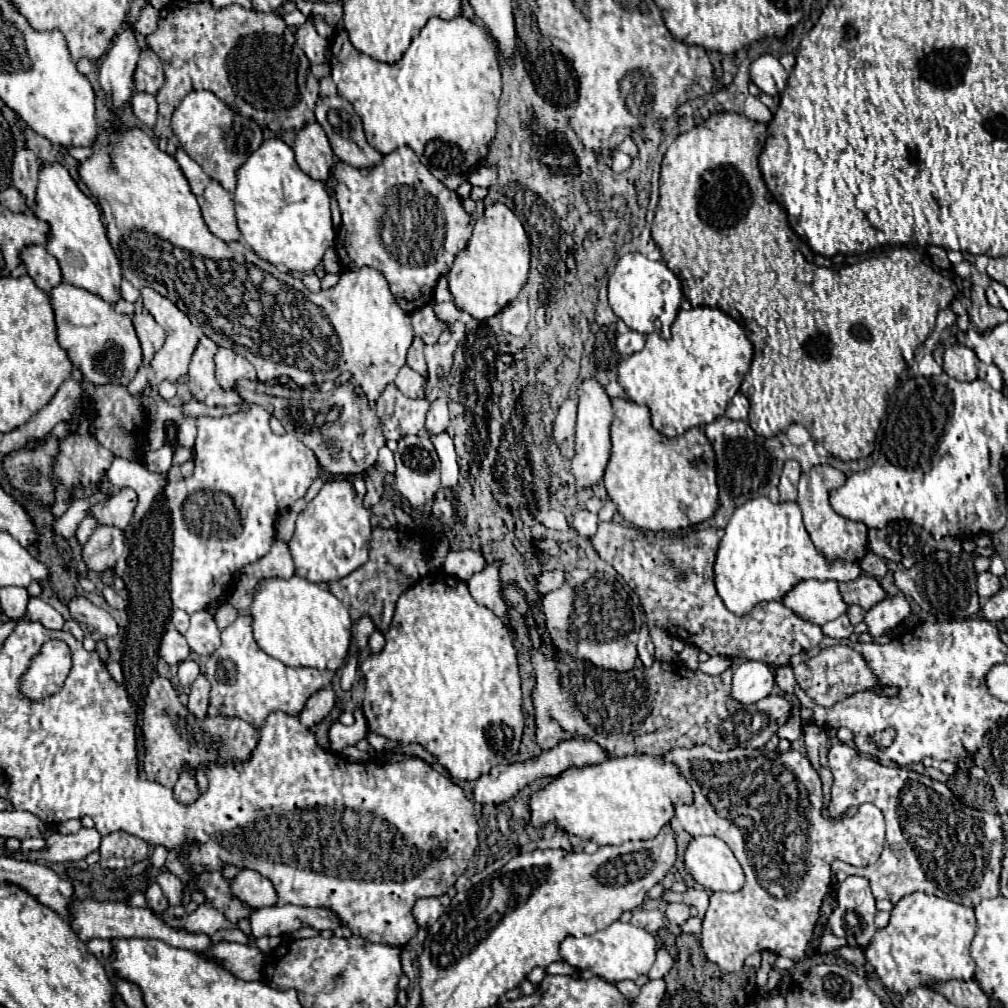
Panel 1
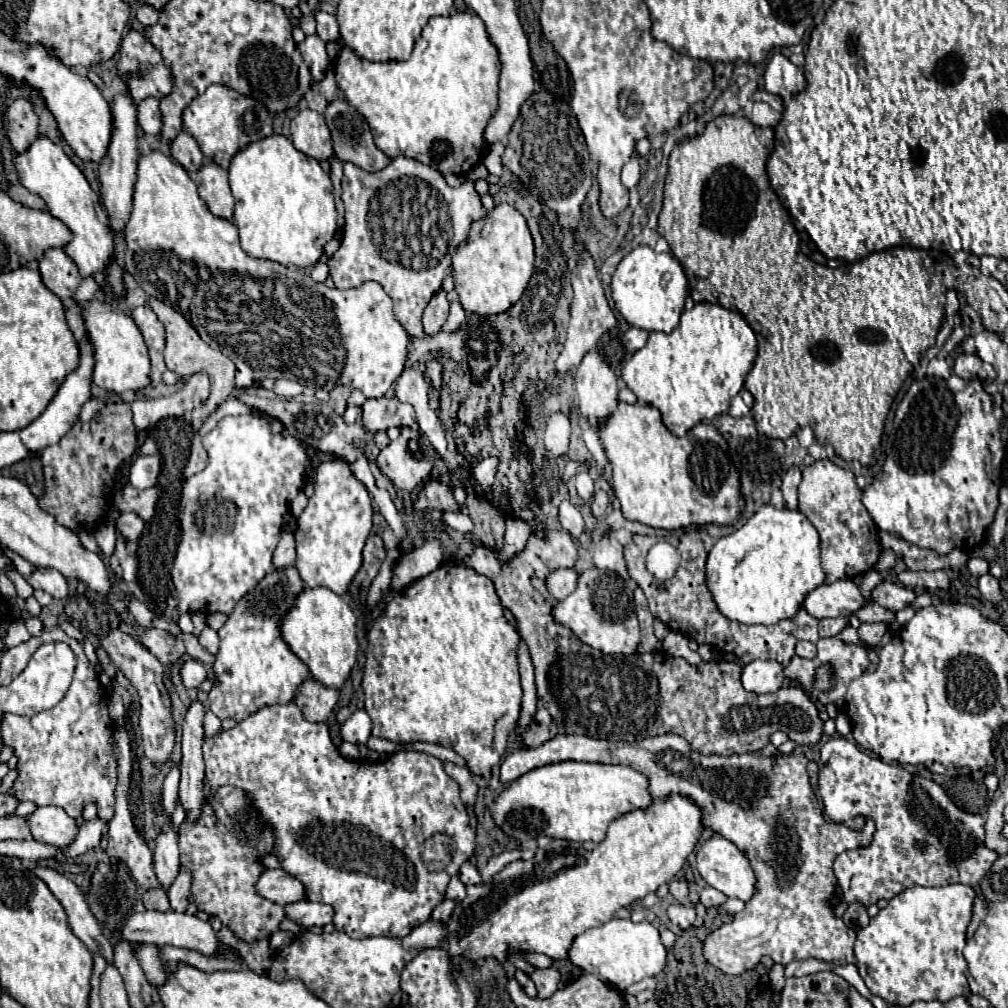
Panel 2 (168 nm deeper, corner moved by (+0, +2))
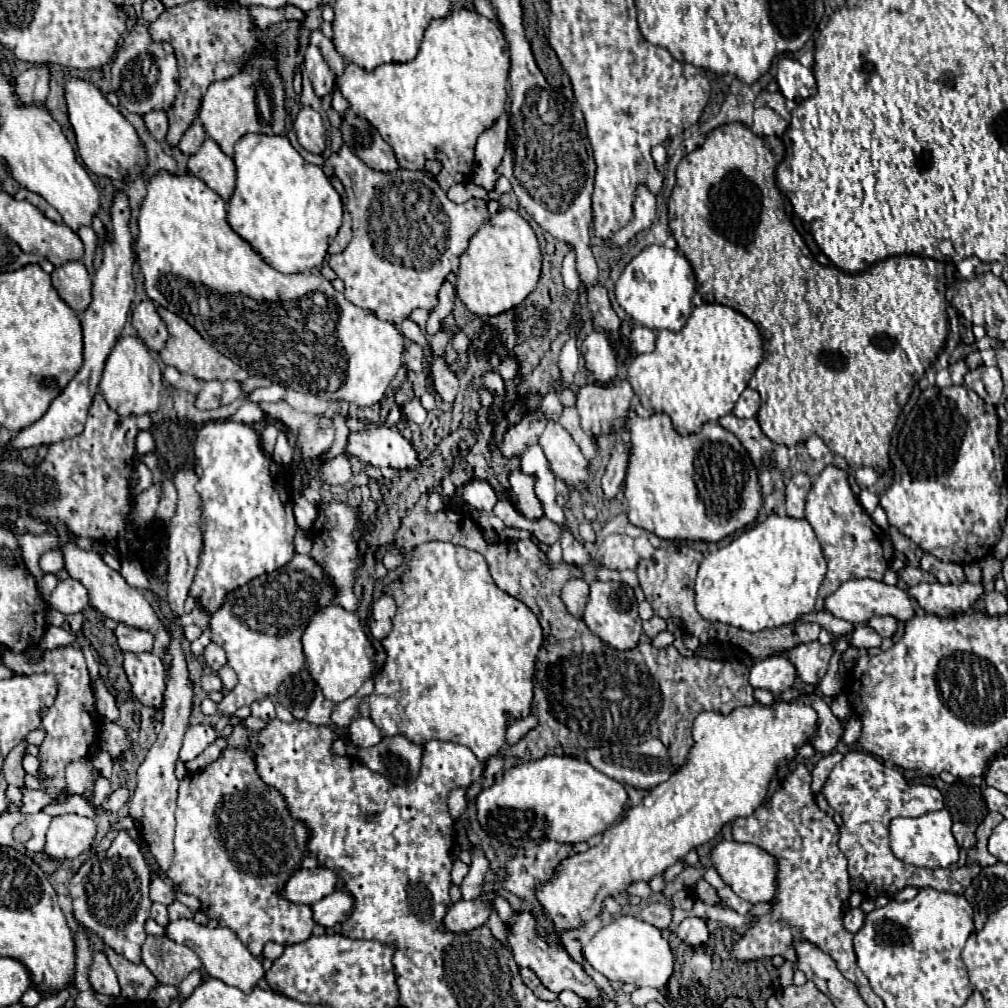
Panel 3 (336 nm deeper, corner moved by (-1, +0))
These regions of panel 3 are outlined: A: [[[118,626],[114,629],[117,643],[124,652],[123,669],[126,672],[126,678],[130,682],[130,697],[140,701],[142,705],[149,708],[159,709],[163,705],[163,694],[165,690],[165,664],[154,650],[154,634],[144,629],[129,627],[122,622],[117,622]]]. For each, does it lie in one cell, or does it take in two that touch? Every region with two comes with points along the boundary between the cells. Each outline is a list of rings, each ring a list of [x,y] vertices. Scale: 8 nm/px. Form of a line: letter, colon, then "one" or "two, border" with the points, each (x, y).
A: two, border (124, 652), (138, 652), (152, 652)

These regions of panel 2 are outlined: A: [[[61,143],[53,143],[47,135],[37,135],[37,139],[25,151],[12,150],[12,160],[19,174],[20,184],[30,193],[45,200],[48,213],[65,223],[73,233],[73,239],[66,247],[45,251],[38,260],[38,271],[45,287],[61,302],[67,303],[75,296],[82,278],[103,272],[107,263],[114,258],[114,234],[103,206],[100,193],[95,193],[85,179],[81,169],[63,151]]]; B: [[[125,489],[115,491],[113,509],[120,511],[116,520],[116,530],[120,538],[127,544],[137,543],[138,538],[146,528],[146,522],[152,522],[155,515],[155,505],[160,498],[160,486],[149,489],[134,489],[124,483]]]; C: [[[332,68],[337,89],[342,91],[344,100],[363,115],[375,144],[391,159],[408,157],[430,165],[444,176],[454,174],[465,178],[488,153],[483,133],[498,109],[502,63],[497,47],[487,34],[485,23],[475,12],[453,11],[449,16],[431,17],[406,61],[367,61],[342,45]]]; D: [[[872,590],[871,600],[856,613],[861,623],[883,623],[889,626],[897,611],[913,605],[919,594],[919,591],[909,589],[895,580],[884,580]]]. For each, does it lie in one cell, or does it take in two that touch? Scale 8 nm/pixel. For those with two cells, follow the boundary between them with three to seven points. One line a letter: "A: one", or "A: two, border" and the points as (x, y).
A: two, border (63, 248), (74, 263), (82, 277)
B: two, border (120, 514), (126, 511), (135, 511), (145, 522)
C: one
D: two, border (871, 600), (878, 602), (895, 613)

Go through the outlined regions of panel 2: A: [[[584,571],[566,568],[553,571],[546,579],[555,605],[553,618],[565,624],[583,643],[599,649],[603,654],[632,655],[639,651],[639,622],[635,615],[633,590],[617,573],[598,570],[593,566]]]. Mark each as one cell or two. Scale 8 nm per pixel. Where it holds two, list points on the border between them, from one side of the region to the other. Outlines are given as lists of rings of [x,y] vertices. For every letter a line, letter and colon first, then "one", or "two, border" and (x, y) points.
A: two, border (580, 571), (574, 590), (562, 601), (555, 603)

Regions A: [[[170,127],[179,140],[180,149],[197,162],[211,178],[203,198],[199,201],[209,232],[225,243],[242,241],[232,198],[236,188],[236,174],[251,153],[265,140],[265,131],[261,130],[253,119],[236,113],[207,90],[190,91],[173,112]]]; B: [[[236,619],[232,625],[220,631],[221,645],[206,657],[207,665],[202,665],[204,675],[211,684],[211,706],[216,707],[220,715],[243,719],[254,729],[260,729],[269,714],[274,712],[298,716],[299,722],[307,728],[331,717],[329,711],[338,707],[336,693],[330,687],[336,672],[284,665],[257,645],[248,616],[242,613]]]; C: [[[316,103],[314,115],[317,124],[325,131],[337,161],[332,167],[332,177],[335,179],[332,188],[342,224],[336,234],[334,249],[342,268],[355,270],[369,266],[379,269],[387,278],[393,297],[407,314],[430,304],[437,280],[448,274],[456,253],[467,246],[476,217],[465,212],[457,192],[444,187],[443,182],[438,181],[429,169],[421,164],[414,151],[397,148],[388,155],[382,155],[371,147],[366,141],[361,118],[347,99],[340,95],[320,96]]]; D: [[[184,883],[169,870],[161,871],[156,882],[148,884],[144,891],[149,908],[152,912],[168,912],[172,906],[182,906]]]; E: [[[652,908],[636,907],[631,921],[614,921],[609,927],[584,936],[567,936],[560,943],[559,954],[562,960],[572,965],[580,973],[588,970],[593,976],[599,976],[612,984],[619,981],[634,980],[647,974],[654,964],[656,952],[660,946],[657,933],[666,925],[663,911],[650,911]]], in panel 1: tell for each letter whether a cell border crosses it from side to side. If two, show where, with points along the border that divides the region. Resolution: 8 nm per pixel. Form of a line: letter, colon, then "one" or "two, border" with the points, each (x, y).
A: two, border (211, 180), (215, 180), (231, 194)
B: two, border (330, 687), (317, 690), (304, 703), (298, 716)
C: two, border (383, 155), (376, 164), (361, 168), (344, 161), (337, 161)
D: two, border (155, 882), (160, 886), (164, 897), (171, 906)
E: two, border (629, 922), (644, 928), (656, 937)

